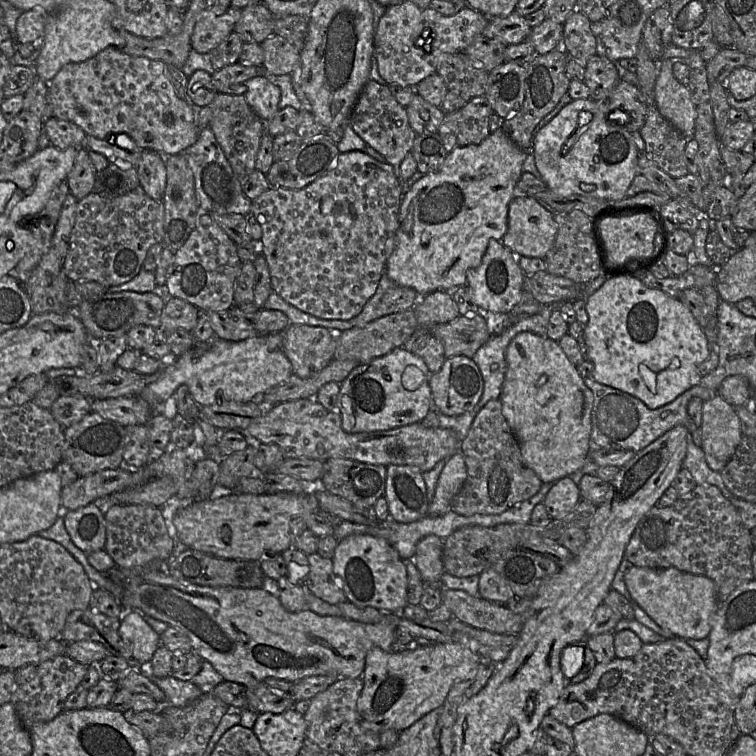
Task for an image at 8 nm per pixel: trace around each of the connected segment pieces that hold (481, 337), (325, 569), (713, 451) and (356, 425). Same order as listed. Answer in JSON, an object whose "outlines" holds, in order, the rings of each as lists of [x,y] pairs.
{"outlines":[[[[481,313],[460,314],[448,323],[435,325],[430,331],[443,343],[446,358],[472,358],[490,337],[485,315]]],[[[317,552],[308,555],[310,571],[305,585],[318,598],[334,605],[347,601],[340,578],[334,571],[333,561]]],[[[719,395],[703,402],[701,447],[708,466],[720,472],[742,439],[735,408]]],[[[403,347],[395,348],[388,354],[375,358],[368,363],[359,364],[340,384],[335,410],[341,416],[343,429],[349,433],[375,432],[420,423],[429,411],[434,409],[429,385],[431,374],[421,357]]]]}

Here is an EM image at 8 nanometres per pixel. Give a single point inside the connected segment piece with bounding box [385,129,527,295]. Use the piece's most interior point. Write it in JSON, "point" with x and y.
{"point":[447,218]}

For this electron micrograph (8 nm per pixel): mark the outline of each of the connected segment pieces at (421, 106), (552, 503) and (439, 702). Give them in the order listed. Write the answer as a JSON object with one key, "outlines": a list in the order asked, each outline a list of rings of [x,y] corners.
{"outlines":[[[[416,93],[405,110],[409,125],[417,135],[437,132],[445,115],[440,107],[432,105]]],[[[570,477],[556,481],[543,500],[552,519],[562,519],[571,513],[581,500],[580,488]]],[[[459,643],[417,645],[399,652],[373,647],[366,655],[361,676],[363,689],[357,703],[365,727],[376,732],[389,728],[401,732],[409,728],[432,710],[442,707],[454,685],[474,679],[479,670],[480,660],[481,657],[477,653]]]]}

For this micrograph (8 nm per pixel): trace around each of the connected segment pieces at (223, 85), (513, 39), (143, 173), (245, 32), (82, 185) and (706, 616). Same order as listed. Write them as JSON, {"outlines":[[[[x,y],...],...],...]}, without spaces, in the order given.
{"outlines":[[[[237,62],[215,71],[211,76],[218,93],[244,95],[247,91],[246,82],[265,74],[263,66],[244,66]]],[[[517,11],[508,16],[489,18],[483,35],[501,41],[504,45],[519,44],[527,39],[531,29],[525,17]]],[[[139,150],[140,161],[136,166],[140,187],[156,201],[162,201],[167,181],[164,158],[152,150]]],[[[261,2],[243,8],[233,31],[244,43],[259,43],[275,32],[275,17],[267,6]]],[[[79,148],[70,173],[65,179],[69,192],[78,200],[94,192],[96,170],[86,148]]],[[[631,565],[624,574],[624,581],[632,599],[652,620],[675,637],[701,640],[709,636],[720,604],[715,583],[710,578],[675,567],[649,568]]]]}

